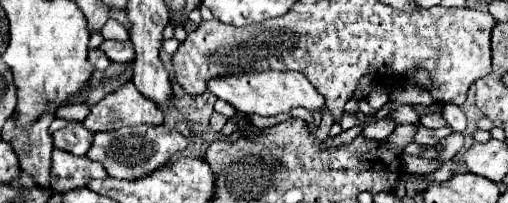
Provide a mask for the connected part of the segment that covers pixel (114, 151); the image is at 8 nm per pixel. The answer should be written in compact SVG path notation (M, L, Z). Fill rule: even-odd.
M138 125L138 127L122 127L112 133L94 133L92 147L86 153L86 157L92 161L100 161L110 177L140 179L144 175L150 175L164 163L168 163L170 157L178 151L184 151L186 145L188 141L174 129L168 129L164 125Z

